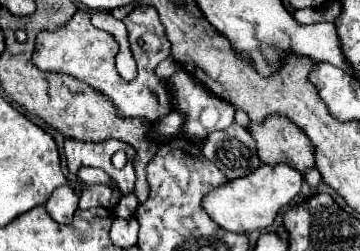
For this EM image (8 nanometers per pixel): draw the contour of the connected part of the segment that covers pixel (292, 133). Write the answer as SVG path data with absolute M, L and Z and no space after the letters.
M274 114L262 124L252 122L250 134L258 144L258 156L262 164L284 162L302 174L310 168L316 168L314 146L310 138L306 138L306 134L302 134L288 118Z

